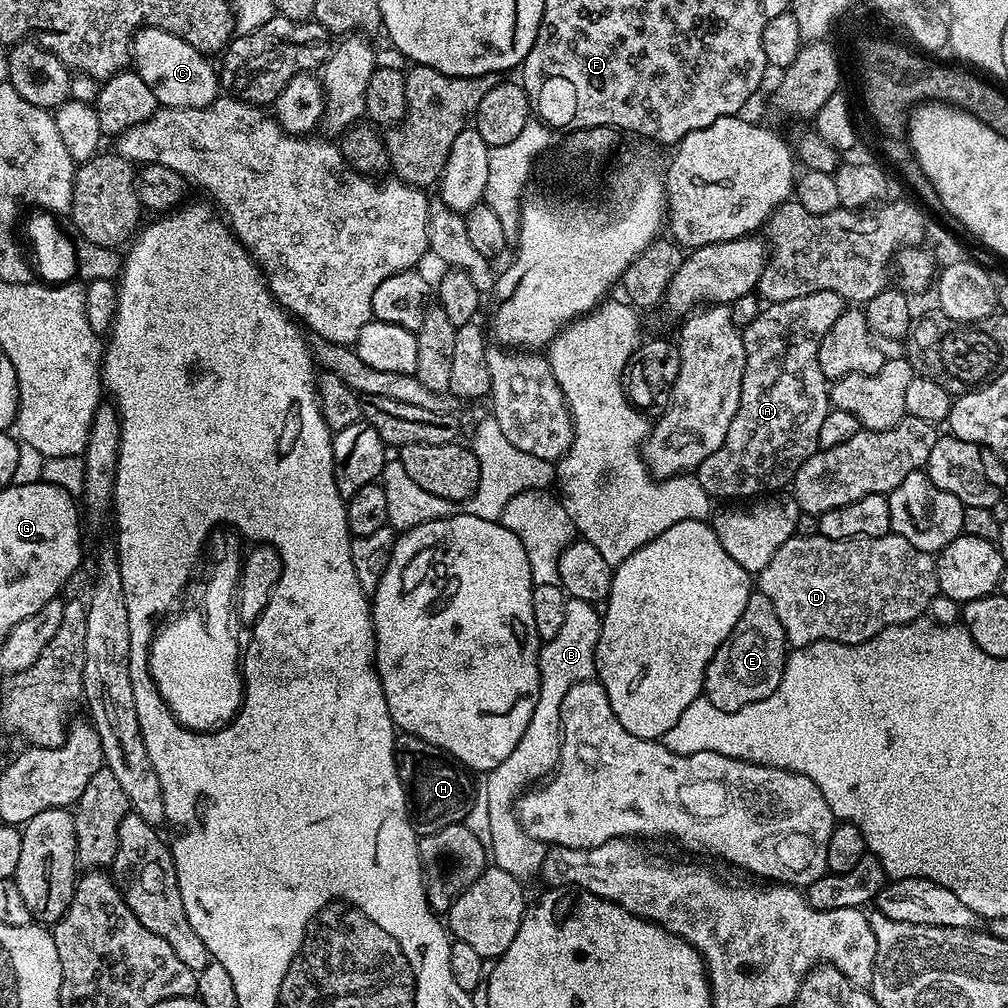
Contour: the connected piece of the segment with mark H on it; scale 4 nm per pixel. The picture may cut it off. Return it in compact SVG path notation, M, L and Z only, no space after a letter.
M407 734L397 735L396 738L396 769L408 794L408 814L412 817L412 827L420 836L429 836L432 832L442 830L446 826L465 823L472 812L472 803L477 803L478 788L472 785L473 773L465 768L460 761L455 760L450 753L433 744L427 744L422 738Z

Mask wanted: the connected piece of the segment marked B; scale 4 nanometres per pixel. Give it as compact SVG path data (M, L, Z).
M584 601L566 608L562 630L558 630L554 638L543 641L540 649L538 706L534 706L534 715L526 726L526 734L518 738L518 746L514 746L513 752L503 762L498 762L498 766L494 766L483 777L482 804L484 800L484 812L488 815L486 831L493 837L490 846L491 863L521 882L528 882L531 876L539 877L546 846L526 834L520 819L516 817L516 806L520 797L537 782L543 781L560 760L562 698L570 694L570 686L596 676L596 647L601 619L597 605L590 602Z

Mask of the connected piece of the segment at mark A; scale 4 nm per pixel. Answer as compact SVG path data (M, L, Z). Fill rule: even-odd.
M822 290L802 298L790 298L790 302L761 307L754 322L743 328L746 370L742 374L738 414L734 414L734 422L730 422L730 430L726 430L726 442L722 442L722 446L718 446L718 450L703 460L694 472L696 481L702 490L706 490L709 498L740 502L745 498L759 498L787 489L802 462L818 451L818 429L830 411L830 381L822 374L822 366L818 366L816 355L826 330L838 322L845 307L846 302L838 293Z

